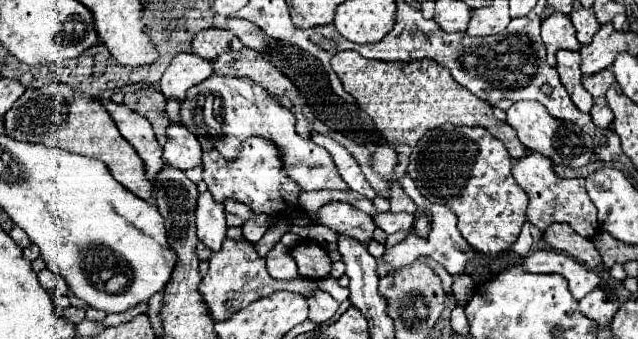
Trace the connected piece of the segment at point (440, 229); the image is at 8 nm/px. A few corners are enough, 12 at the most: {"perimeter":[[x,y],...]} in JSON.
{"perimeter":[[403,174],[399,184],[431,214],[425,256],[451,276],[463,274],[473,248],[457,232],[457,216],[419,194]]}

